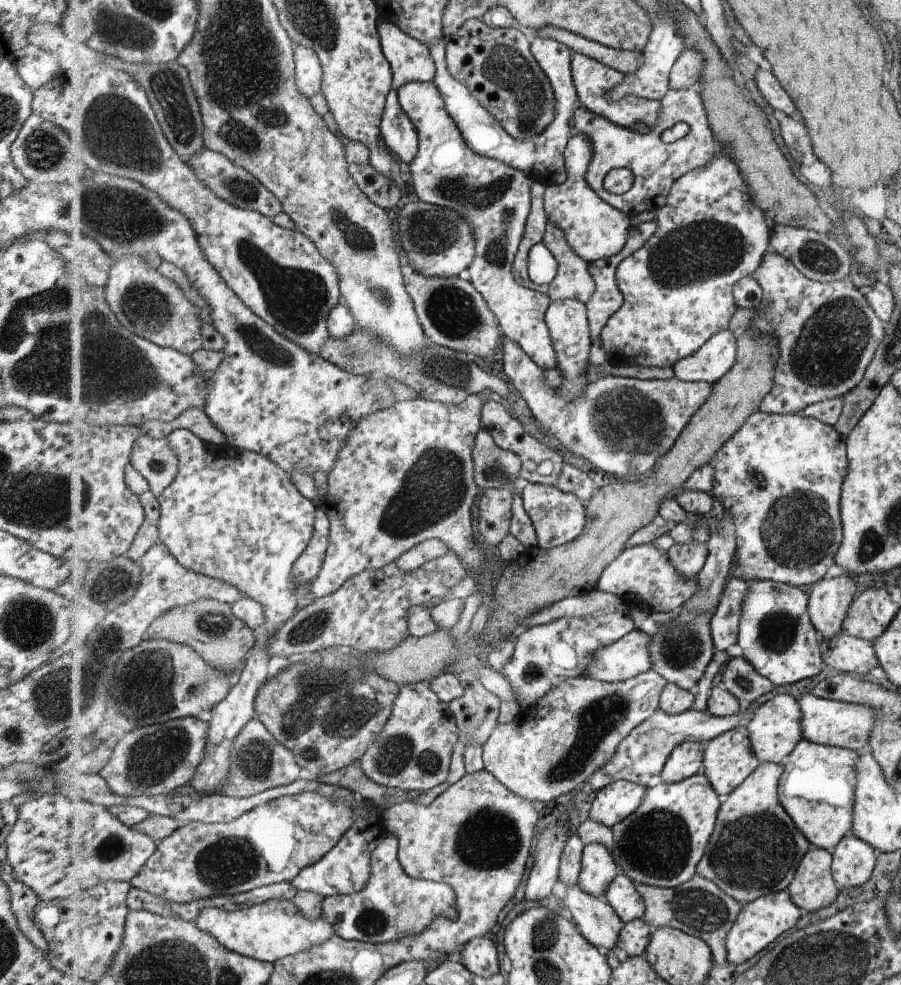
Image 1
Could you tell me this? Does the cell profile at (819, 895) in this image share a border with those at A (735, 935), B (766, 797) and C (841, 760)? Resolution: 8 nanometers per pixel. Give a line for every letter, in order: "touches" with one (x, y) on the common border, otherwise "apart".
A: touches (794, 901)
B: touches (798, 867)
C: touches (822, 848)

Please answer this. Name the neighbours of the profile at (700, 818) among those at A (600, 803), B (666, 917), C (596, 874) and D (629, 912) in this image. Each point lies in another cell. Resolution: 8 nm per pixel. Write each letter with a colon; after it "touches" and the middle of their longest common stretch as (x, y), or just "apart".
A: touches (633, 811)
B: touches (665, 887)
C: touches (616, 862)
D: touches (628, 876)

